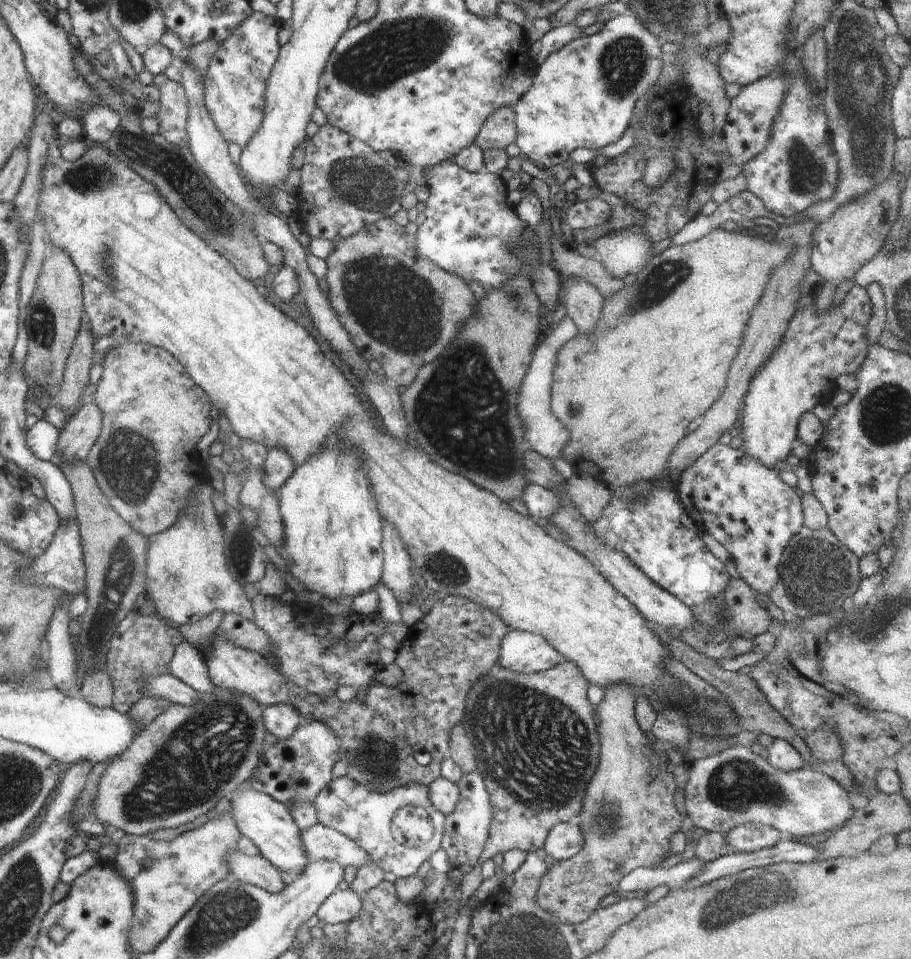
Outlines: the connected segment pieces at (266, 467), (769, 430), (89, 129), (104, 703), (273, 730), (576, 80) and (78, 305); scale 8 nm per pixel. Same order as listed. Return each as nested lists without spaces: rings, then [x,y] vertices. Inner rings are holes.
[[[280,447],[268,449],[266,461],[259,469],[263,472],[263,482],[275,493],[286,483],[293,474],[296,465],[293,459]]]
[[[854,284],[848,292],[844,302],[822,316],[813,312],[813,305],[799,309],[789,323],[783,342],[780,347],[770,356],[764,367],[752,378],[748,393],[744,398],[744,407],[740,413],[740,425],[742,426],[743,449],[746,455],[754,458],[763,466],[775,469],[778,462],[784,462],[791,454],[791,443],[797,438],[798,424],[800,418],[812,411],[818,403],[824,386],[832,380],[828,376],[840,377],[848,375],[848,366],[842,368],[842,364],[850,364],[850,374],[857,374],[860,366],[868,355],[870,342],[867,340],[867,325],[872,315],[873,305],[866,288]]]
[[[107,105],[92,107],[80,118],[84,139],[88,144],[106,145],[112,134],[120,127],[121,114]]]
[[[105,668],[94,670],[80,681],[79,696],[96,707],[111,707],[114,704],[114,688]]]
[[[278,704],[261,710],[261,722],[266,733],[276,736],[277,739],[286,739],[294,734],[304,721],[291,705]]]
[[[624,14],[600,26],[597,34],[572,40],[558,52],[550,54],[542,65],[537,65],[531,88],[513,107],[517,127],[515,143],[521,156],[544,165],[544,168],[564,166],[568,164],[570,153],[577,148],[600,151],[617,143],[632,124],[635,105],[660,79],[663,51],[659,42],[634,14]]]
[[[53,243],[47,244],[45,260],[34,288],[34,294],[27,299],[22,326],[26,330],[28,354],[24,360],[25,374],[30,382],[36,382],[54,396],[63,385],[65,366],[72,346],[83,328],[86,308],[79,271],[68,254]]]

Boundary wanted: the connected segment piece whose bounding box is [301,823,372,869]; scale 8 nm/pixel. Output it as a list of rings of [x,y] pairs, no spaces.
[[[319,823],[301,832],[301,842],[310,863],[325,859],[340,864],[344,869],[347,866],[360,869],[362,866],[371,864],[372,862],[367,851],[356,842],[349,840],[346,836],[340,834],[340,832]]]

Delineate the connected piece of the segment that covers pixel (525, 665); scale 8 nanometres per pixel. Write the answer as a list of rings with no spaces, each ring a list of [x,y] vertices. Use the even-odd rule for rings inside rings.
[[[512,629],[502,640],[499,665],[516,673],[531,674],[564,662],[543,637]]]

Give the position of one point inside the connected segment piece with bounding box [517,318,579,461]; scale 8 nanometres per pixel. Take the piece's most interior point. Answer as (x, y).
(544, 434)

